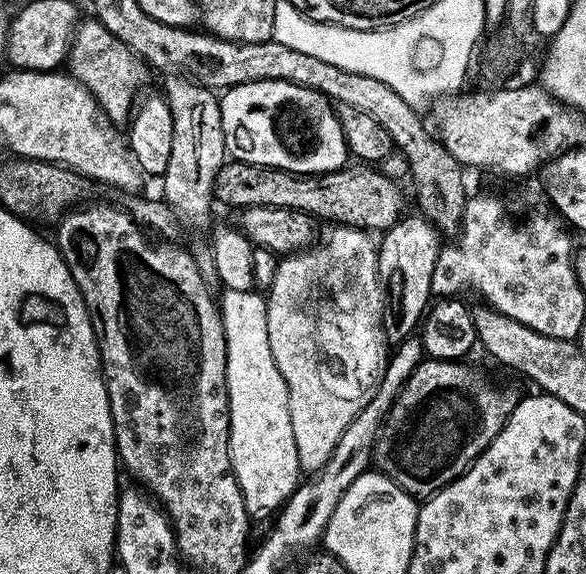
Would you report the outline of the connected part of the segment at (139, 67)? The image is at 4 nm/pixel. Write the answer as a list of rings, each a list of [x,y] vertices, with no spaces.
[[[92,19],[86,24],[84,21],[78,27],[77,34],[73,38],[73,46],[69,50],[67,64],[78,82],[93,93],[97,103],[107,113],[108,119],[118,122],[117,120],[123,119],[125,115],[126,117],[130,115],[138,99],[137,91],[144,86],[145,79],[151,75],[151,72],[145,61],[131,51],[120,38],[109,32],[100,19]]]

